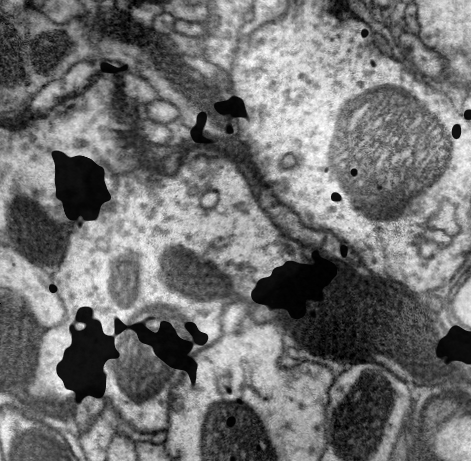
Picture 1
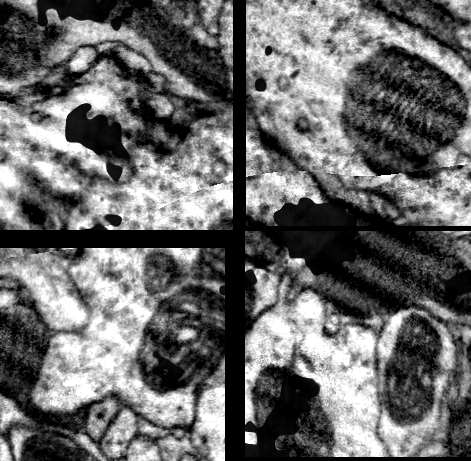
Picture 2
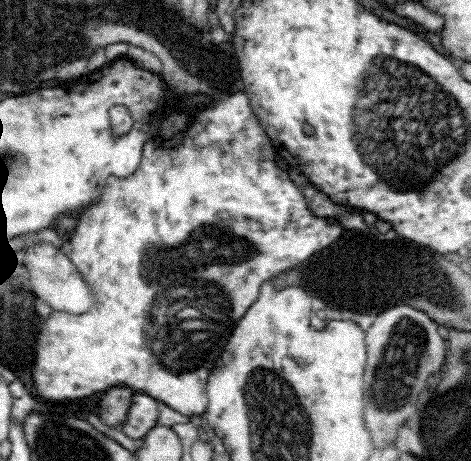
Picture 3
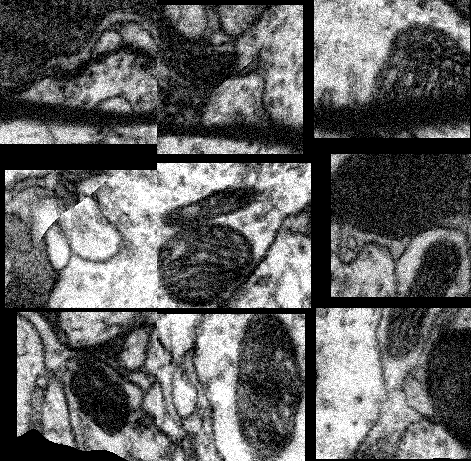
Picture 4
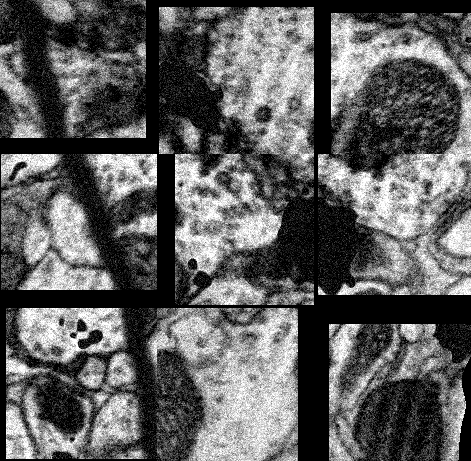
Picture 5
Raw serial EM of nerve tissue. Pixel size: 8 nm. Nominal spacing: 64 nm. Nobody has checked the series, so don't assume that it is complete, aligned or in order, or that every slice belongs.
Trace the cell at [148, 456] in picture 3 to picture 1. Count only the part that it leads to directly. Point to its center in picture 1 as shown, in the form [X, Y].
[122, 454]

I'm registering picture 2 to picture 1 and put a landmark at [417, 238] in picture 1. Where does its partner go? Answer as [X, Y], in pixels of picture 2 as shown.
[456, 188]

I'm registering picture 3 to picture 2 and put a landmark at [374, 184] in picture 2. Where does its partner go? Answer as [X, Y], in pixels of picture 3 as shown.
[362, 200]

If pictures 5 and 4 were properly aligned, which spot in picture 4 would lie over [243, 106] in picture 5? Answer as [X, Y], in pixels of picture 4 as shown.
[295, 116]

